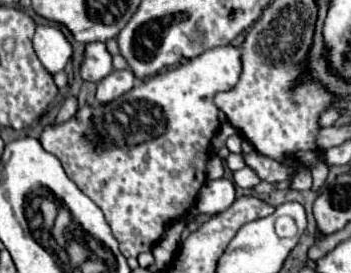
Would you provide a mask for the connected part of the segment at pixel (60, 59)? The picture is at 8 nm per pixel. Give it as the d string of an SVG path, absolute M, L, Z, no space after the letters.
M51 25L37 27L35 37L33 37L33 47L35 47L39 61L43 63L43 67L49 73L63 71L63 67L69 63L73 55L73 47L67 41L67 37L63 35L63 31Z

